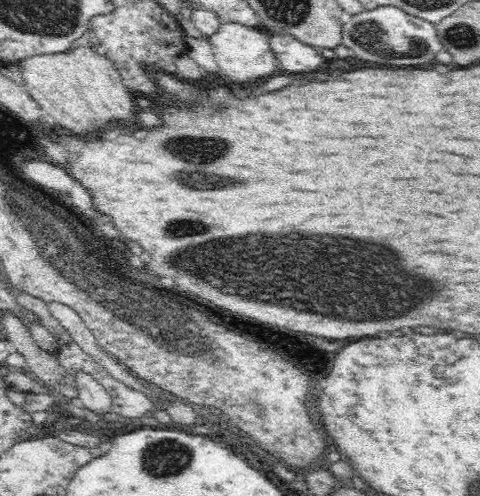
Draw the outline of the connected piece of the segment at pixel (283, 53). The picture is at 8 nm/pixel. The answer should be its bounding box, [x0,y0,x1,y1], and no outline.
[269,35,324,73]

